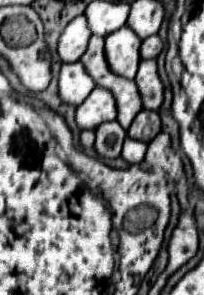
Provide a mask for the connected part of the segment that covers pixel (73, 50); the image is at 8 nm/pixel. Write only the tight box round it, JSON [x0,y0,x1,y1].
[58,16,90,62]

